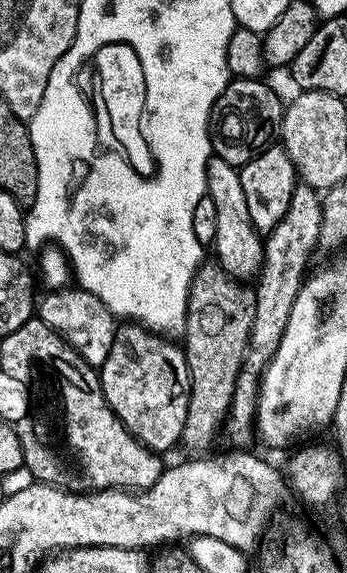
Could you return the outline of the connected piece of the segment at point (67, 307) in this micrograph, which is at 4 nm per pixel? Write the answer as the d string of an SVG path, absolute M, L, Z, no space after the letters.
M78 287L52 289L42 294L37 305L37 317L54 333L60 333L81 355L81 359L85 359L85 363L98 367L105 363L105 359L109 359L117 318L109 311L109 307L105 307L105 303L101 303L101 299L97 299L97 295Z

